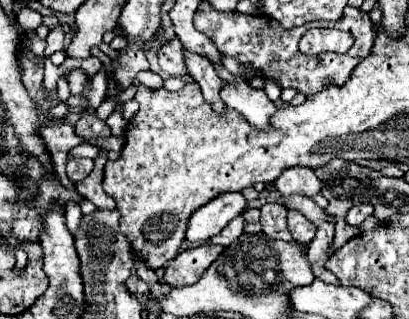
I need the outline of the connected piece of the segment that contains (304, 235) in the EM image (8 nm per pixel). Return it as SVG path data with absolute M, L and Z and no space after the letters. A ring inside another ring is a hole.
M299 211L287 213L287 225L289 225L289 233L299 243L309 243L315 237L315 225Z

